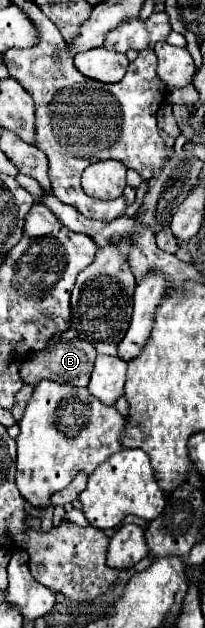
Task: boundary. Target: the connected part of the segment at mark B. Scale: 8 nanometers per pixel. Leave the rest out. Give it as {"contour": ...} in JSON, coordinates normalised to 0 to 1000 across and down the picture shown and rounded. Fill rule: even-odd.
{"contour":[[[341,540],[341,543],[283,543],[273,549],[185,559],[166,568],[146,568],[107,584],[98,584],[98,600],[117,610],[176,613],[205,604],[244,604],[273,610],[312,610],[312,613],[361,613],[361,616],[420,616],[449,584],[468,575],[468,556],[449,546],[410,543],[410,540]]]}

